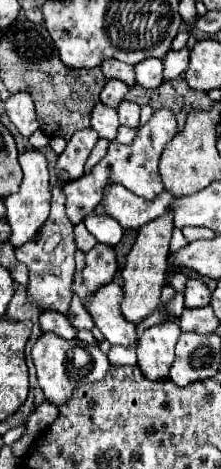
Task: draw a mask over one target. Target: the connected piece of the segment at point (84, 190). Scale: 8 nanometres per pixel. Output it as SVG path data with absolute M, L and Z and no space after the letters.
M158 108L154 110L152 118L148 120L148 124L138 128L138 134L134 138L134 142L130 146L124 146L120 142L110 142L108 146L108 154L92 169L90 173L85 173L78 180L66 182L63 191L66 196L66 213L70 221L76 225L83 221L83 217L91 213L100 203L102 192L108 184L122 184L126 186L130 192L150 200L156 198L164 188L162 188L162 180L158 174L158 162L162 156L162 150L166 148L166 144L178 134L178 124L176 124L176 114L166 110L166 108Z

